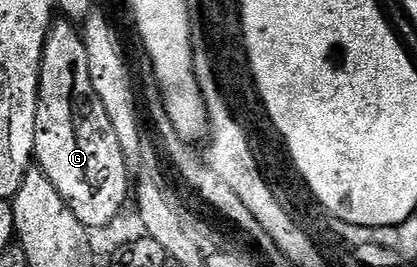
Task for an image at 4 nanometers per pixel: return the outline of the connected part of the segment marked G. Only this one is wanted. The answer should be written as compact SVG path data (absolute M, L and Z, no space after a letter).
M56 22L48 29L48 37L44 43L44 53L42 54L42 62L40 63L40 93L38 94L38 102L36 103L36 129L34 130L34 153L35 163L46 174L46 178L50 178L50 182L54 182L54 190L58 190L58 194L66 202L66 206L70 206L70 210L74 210L74 218L78 218L78 222L82 222L89 230L96 228L104 228L120 211L124 208L124 203L130 200L130 180L128 184L128 164L129 157L125 156L122 146L118 142L118 134L114 134L114 126L110 126L110 114L107 112L106 106L102 106L102 102L98 98L98 94L92 85L90 78L90 62L86 54L86 46L82 39L82 32L75 23L72 22Z

